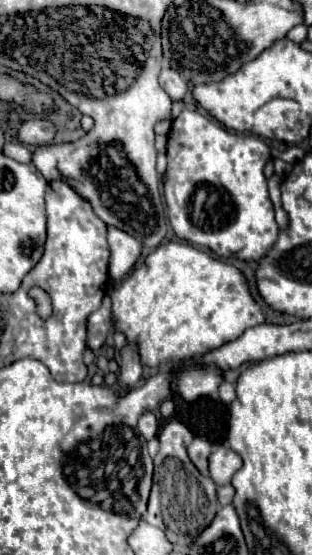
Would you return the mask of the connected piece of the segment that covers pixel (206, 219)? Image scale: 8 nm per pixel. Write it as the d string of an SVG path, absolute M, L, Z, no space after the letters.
M183 109L181 115L173 121L167 141L167 181L165 201L169 223L179 239L195 243L199 247L207 247L219 257L237 257L247 261L257 261L263 253L275 243L279 227L275 223L273 203L267 193L267 179L263 177L263 167L271 157L271 147L253 135L231 133L205 117L199 111Z

